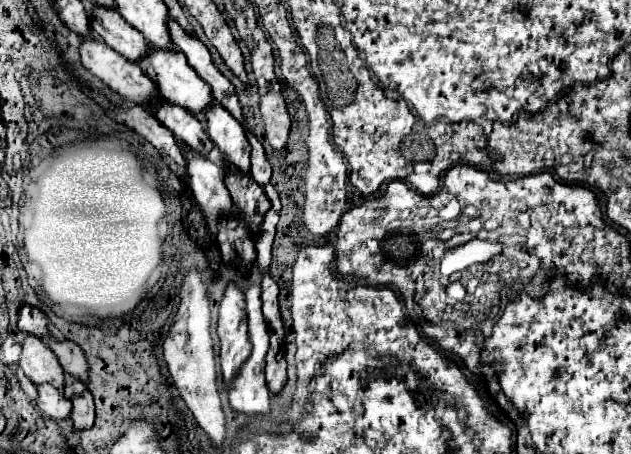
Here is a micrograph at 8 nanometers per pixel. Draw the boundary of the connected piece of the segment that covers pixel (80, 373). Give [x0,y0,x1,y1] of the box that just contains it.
[47,336,89,382]

